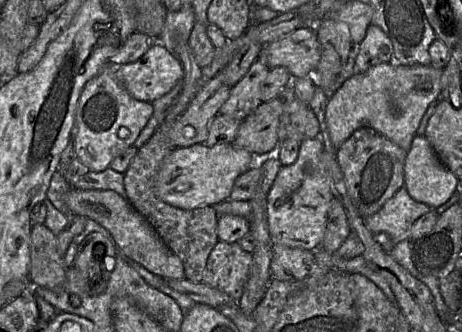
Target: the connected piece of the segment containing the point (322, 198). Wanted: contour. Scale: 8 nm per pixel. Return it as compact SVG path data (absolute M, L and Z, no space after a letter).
M319 137L303 140L296 161L289 166L281 166L267 196L268 230L274 243L311 251L320 247L334 198L328 175L320 161L323 148Z

